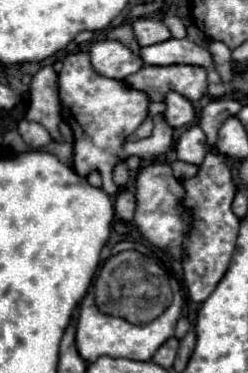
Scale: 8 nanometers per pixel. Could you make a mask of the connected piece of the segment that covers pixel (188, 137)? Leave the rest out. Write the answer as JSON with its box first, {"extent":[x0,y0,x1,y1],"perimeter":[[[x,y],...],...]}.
{"extent":[175,124,203,166],"perimeter":[[[197,124],[189,126],[179,138],[175,150],[177,150],[177,160],[199,166],[203,162],[203,130]]]}

